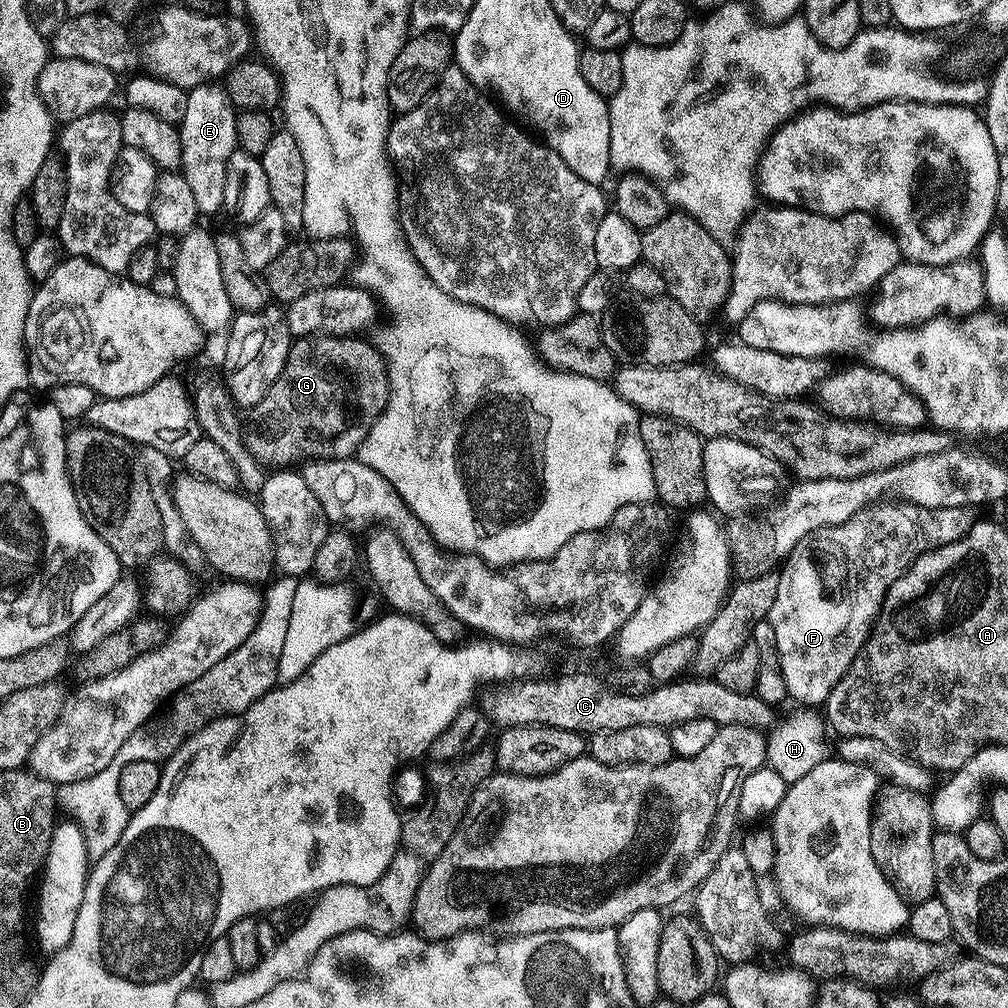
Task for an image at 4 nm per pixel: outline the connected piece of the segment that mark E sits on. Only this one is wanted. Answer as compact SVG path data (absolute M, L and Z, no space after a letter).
M209 82L199 84L197 88L187 89L188 101L184 116L180 119L180 141L182 142L182 158L180 159L180 168L182 175L194 193L194 202L196 203L197 213L217 212L223 209L222 194L226 190L226 162L230 154L237 151L236 147L236 113L232 103L228 101L228 93L224 91L219 83Z

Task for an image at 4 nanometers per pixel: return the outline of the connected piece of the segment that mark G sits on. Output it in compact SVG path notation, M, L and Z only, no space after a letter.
M306 336L291 341L284 369L262 402L247 413L246 441L250 454L261 465L296 466L299 460L343 462L357 455L370 426L384 413L388 404L388 369L386 361L364 338L343 336Z

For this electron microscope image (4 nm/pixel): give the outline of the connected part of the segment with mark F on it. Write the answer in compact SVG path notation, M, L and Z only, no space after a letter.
M910 504L906 508L880 508L880 512L872 512L872 516L854 514L848 521L841 525L832 525L829 528L819 529L800 544L794 546L793 550L783 561L784 568L779 569L780 581L778 582L777 597L773 606L767 614L768 623L774 626L774 638L776 639L776 656L780 659L780 676L784 679L784 690L789 697L793 696L800 706L820 706L827 701L828 695L834 690L834 686L846 674L850 662L860 652L860 647L870 635L870 629L877 619L880 606L884 603L884 596L888 588L896 579L904 575L908 568L922 554L934 551L941 544L948 544L961 535L962 528L956 524L947 524L944 520L939 520L937 513L928 508L917 508Z

